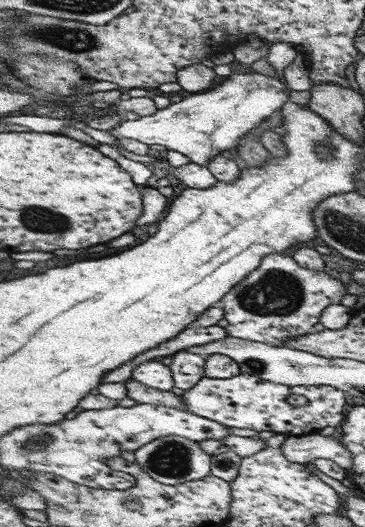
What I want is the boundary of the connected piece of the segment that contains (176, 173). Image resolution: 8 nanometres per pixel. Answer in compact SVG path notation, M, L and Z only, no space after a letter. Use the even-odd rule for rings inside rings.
M160 160L148 165L151 168L162 168L169 173L169 177L186 187L195 186L197 189L210 188L216 184L217 178L210 172L208 167L200 164L186 164L182 167L172 167L165 160Z

